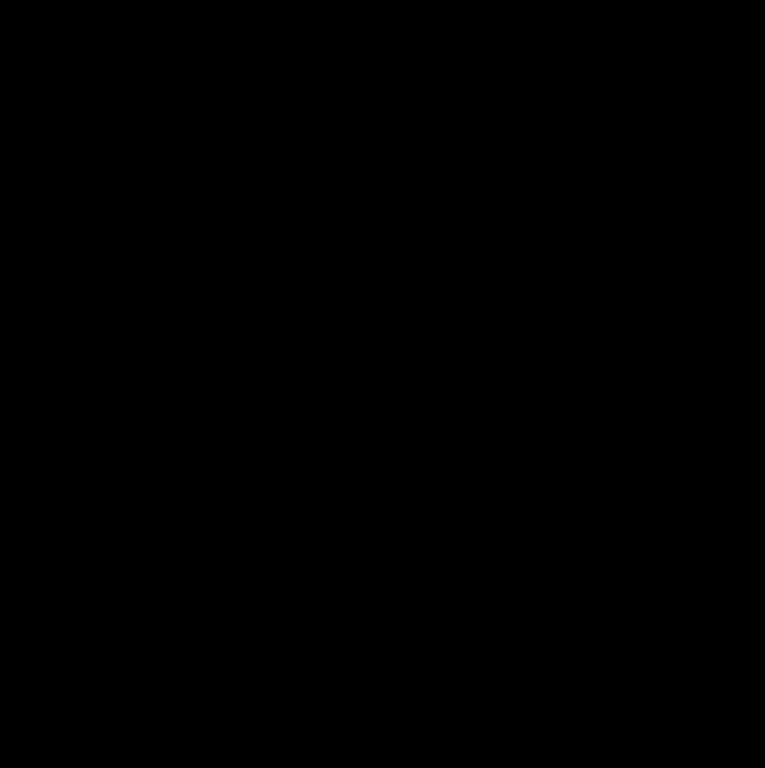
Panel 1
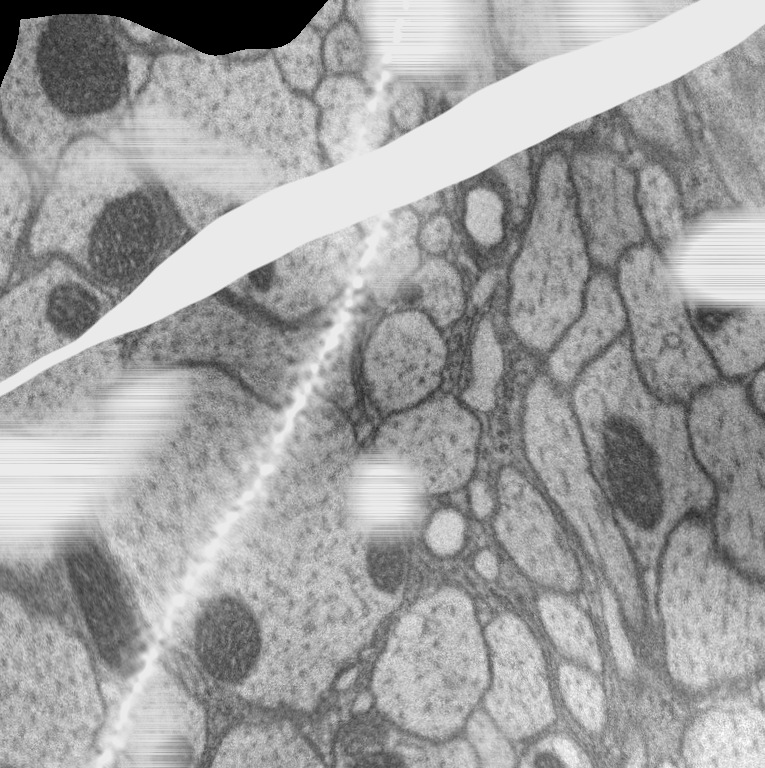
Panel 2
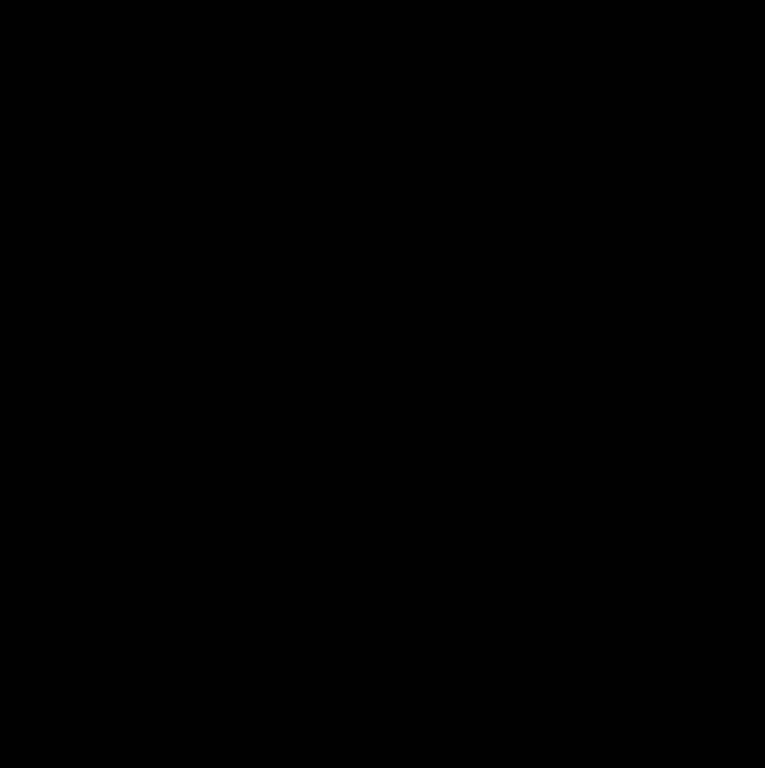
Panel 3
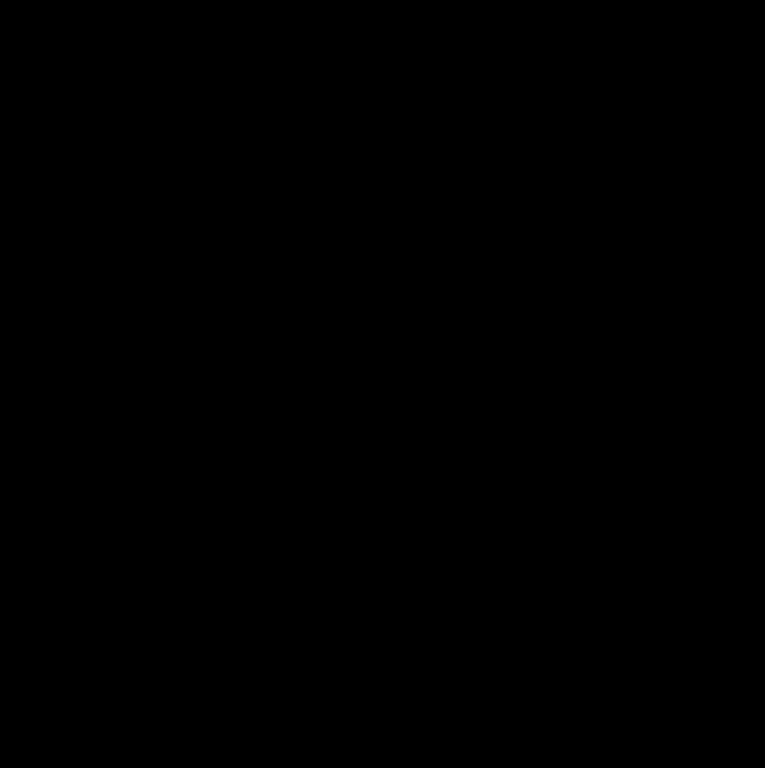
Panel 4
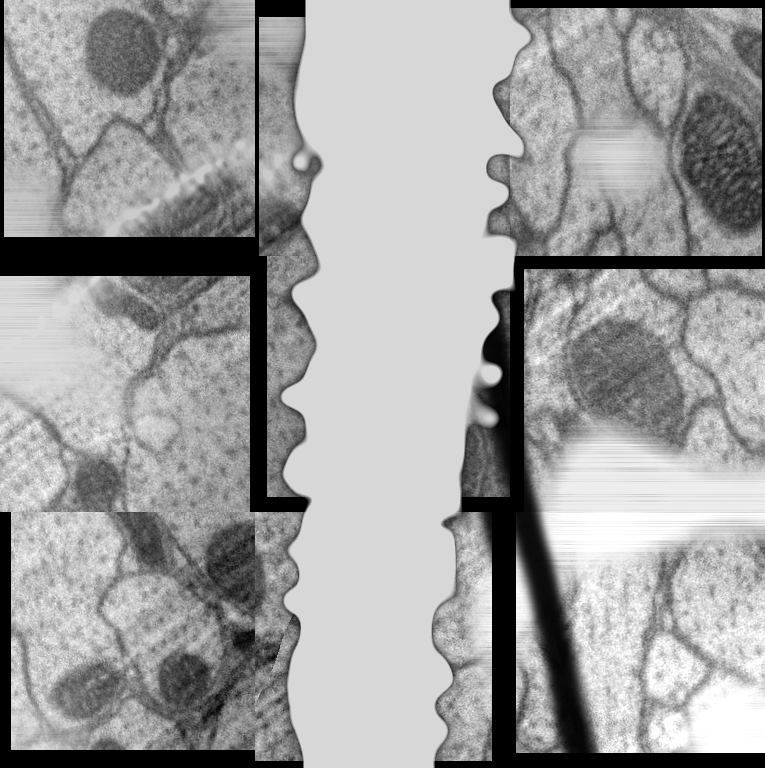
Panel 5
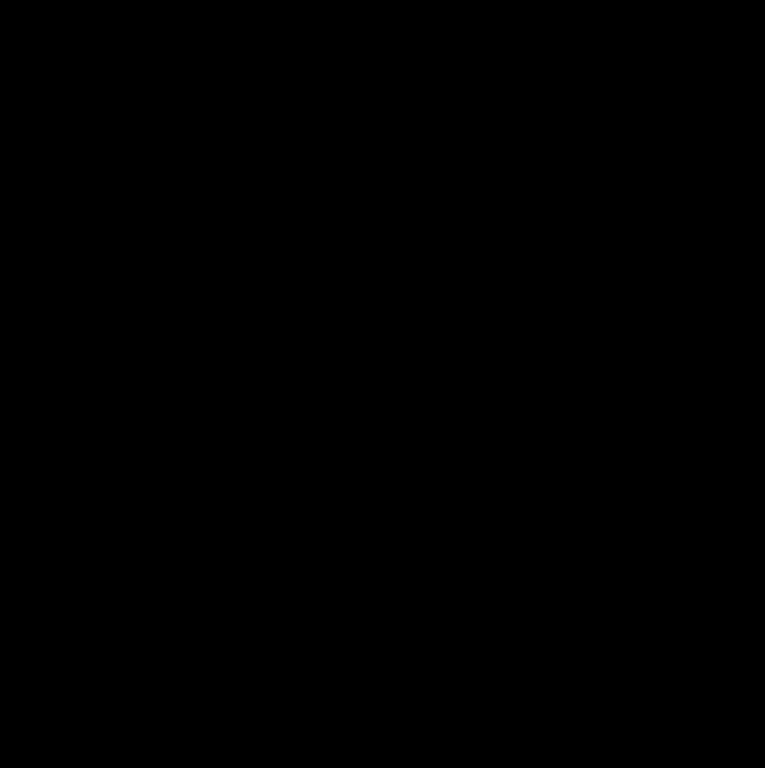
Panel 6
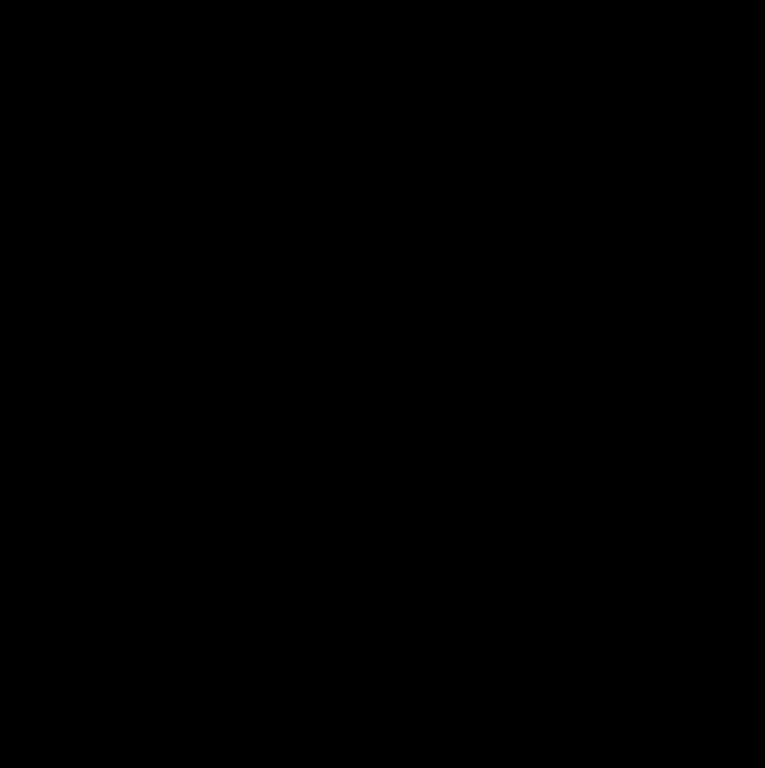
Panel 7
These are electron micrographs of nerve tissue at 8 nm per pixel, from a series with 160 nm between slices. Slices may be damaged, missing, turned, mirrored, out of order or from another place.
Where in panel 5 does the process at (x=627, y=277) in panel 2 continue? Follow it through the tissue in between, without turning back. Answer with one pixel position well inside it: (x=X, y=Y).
(x=648, y=208)

